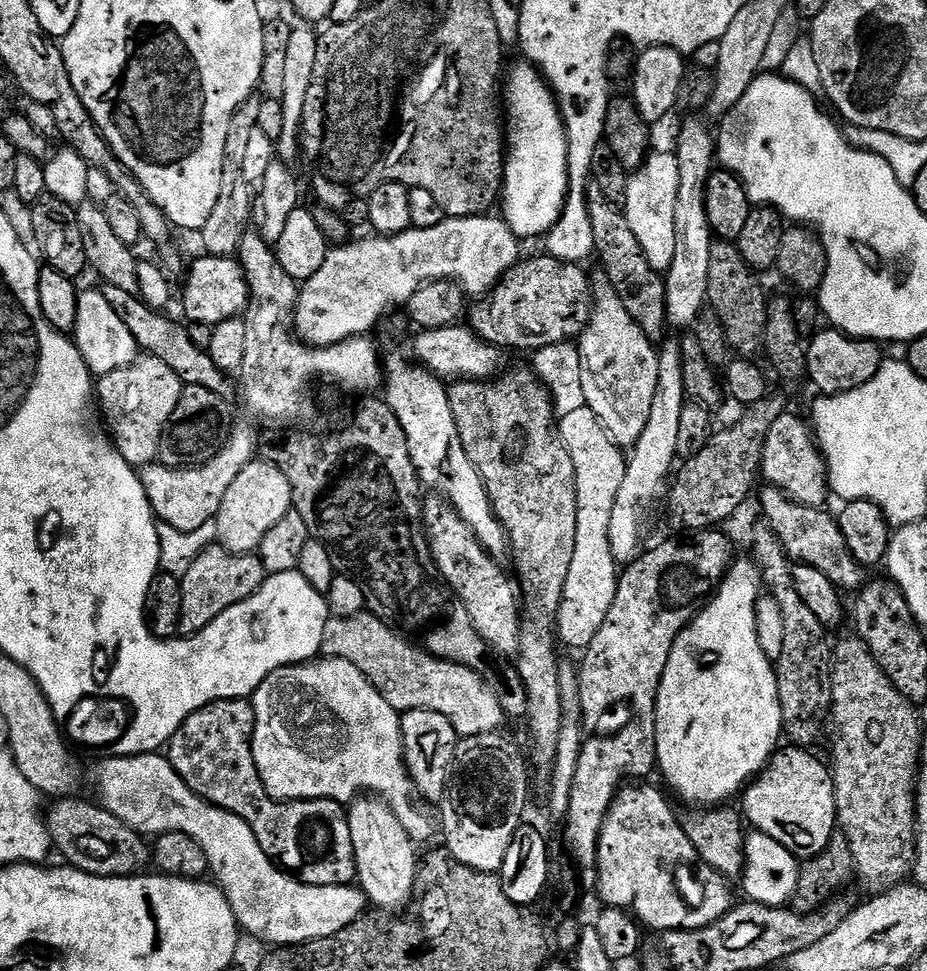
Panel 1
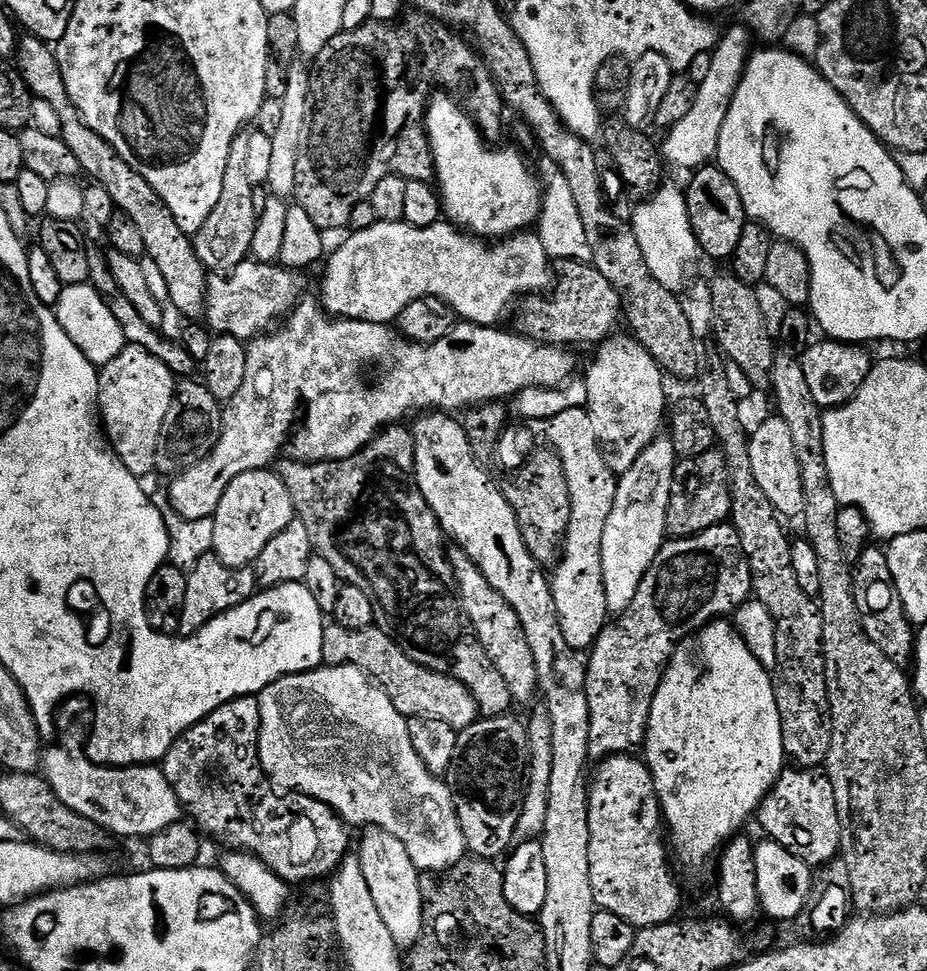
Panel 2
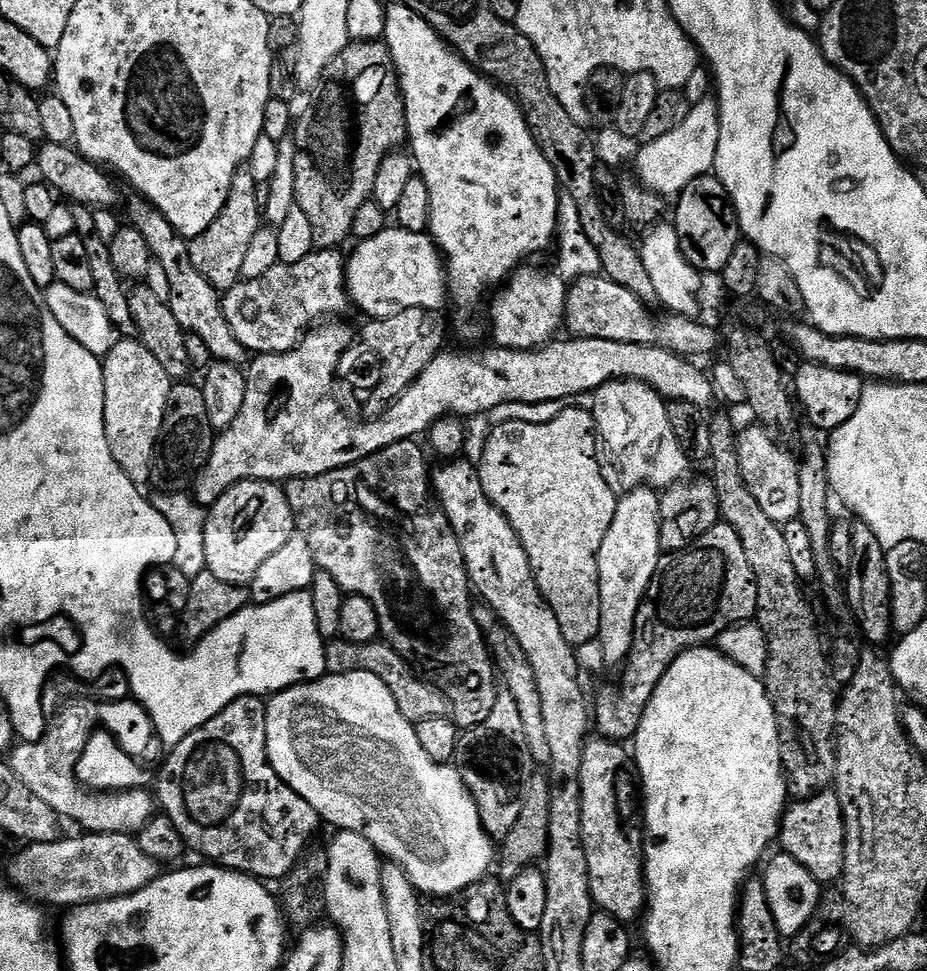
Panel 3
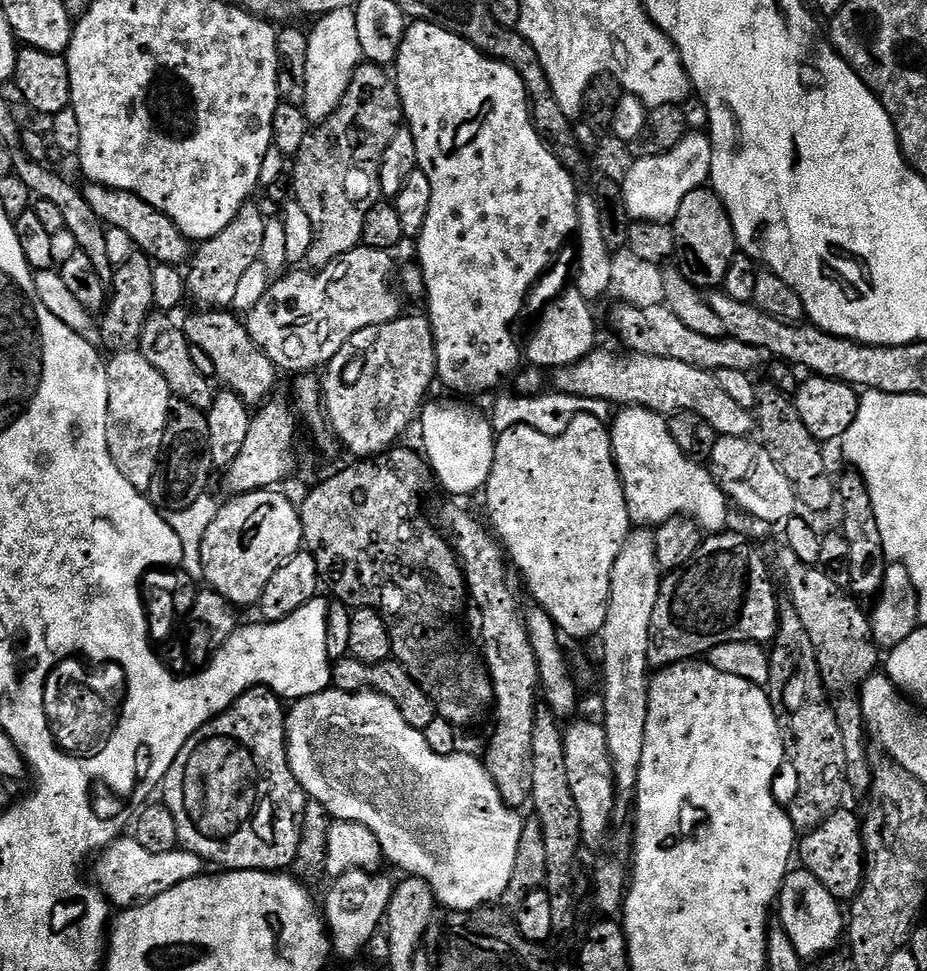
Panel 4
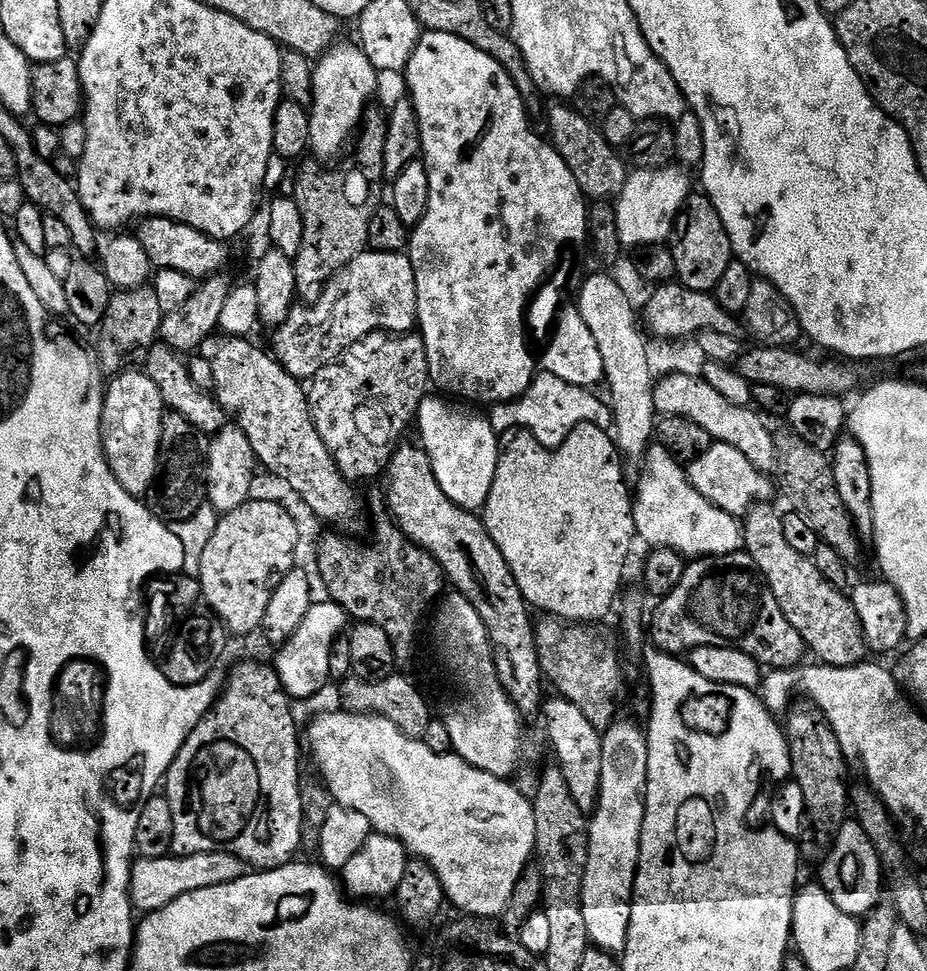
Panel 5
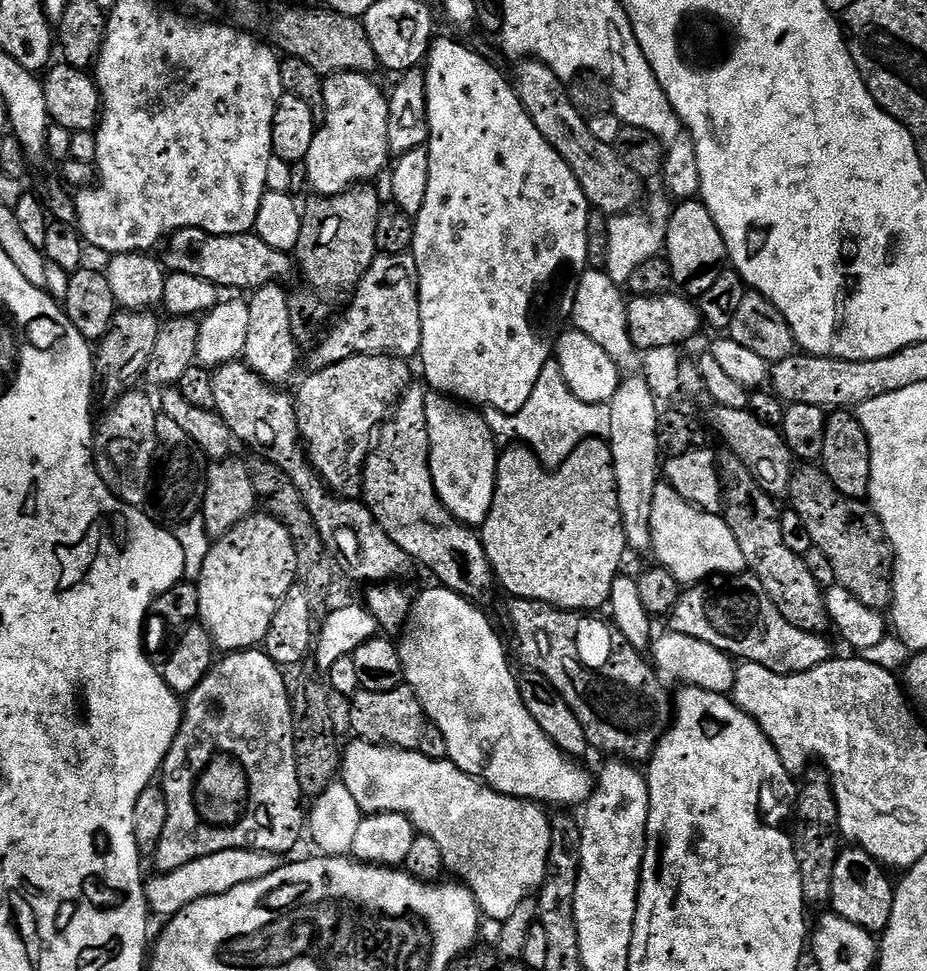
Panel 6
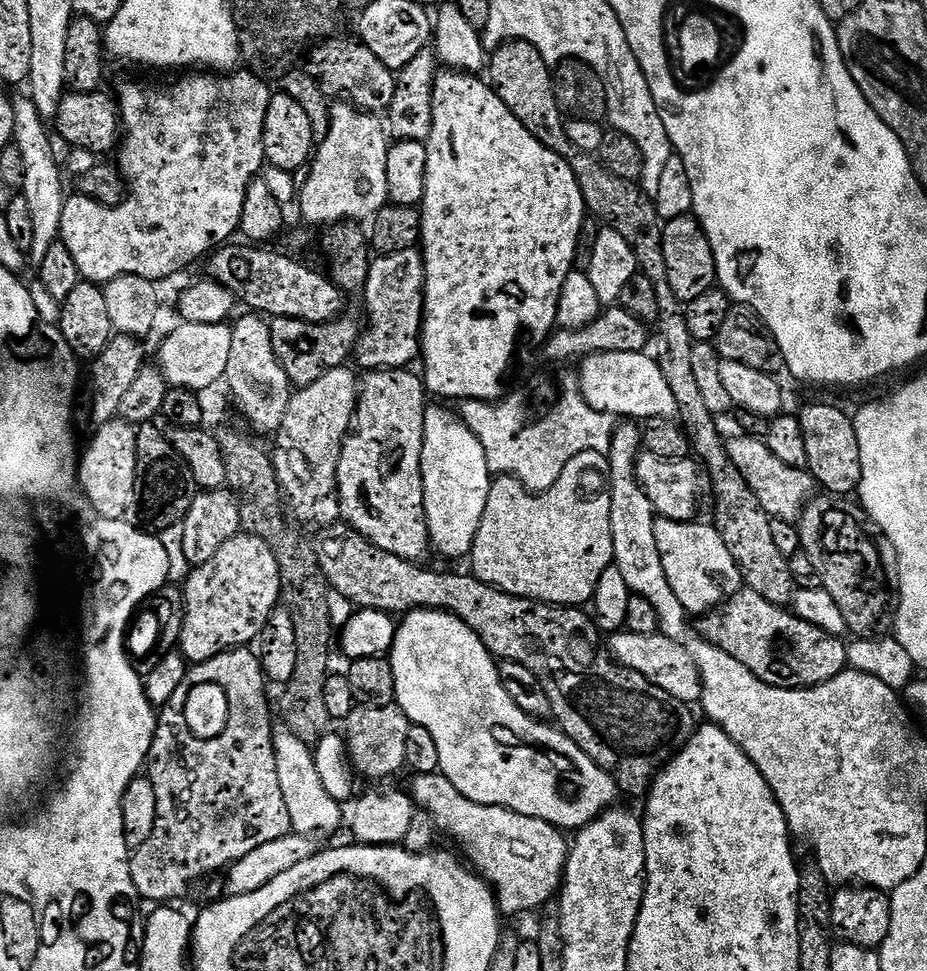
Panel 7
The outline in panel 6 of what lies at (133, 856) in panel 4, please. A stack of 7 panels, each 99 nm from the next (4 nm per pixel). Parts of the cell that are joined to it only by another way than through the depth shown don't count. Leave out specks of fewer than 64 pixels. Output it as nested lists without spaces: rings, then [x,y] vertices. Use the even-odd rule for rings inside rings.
[[[249,848],[218,850],[218,854],[206,854],[202,858],[194,858],[194,862],[178,866],[178,870],[160,872],[152,881],[149,879],[146,884],[148,906],[155,915],[157,912],[158,915],[164,916],[163,918],[171,918],[202,898],[226,894],[234,890],[234,886],[266,878],[266,874],[274,874],[274,870],[281,867],[281,864],[281,857],[275,852],[255,852]]]

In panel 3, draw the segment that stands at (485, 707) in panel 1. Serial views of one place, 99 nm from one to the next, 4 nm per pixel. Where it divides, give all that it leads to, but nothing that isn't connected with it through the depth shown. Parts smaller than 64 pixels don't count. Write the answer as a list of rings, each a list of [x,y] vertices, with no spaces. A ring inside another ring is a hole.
[[[336,638],[327,645],[326,651],[329,669],[337,672],[351,672],[359,669],[362,672],[378,674],[378,678],[382,678],[382,682],[390,686],[390,694],[394,694],[394,702],[398,702],[398,710],[402,710],[407,720],[413,722],[435,720],[445,715],[446,701],[440,689],[417,675],[408,661],[403,660],[388,643],[352,644],[346,639]]]

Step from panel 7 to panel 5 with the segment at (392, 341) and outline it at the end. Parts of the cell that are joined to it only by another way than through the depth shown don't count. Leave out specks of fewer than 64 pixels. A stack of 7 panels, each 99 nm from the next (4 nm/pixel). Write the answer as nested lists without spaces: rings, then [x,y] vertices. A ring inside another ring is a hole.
[[[365,250],[341,269],[321,291],[317,301],[307,306],[293,307],[288,319],[275,329],[275,359],[287,368],[291,376],[304,382],[317,376],[327,364],[339,360],[352,344],[366,338],[371,332],[385,331],[389,334],[411,333],[416,323],[416,279],[412,260],[404,252],[377,252]]]

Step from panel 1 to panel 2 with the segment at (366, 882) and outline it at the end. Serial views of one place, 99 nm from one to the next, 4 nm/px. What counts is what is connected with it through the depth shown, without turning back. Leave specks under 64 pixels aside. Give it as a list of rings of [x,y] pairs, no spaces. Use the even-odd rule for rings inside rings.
[[[367,827],[361,834],[360,849],[356,855],[362,866],[362,873],[378,911],[399,949],[408,950],[416,942],[424,928],[424,905],[420,869],[414,866],[404,844],[384,829]]]

